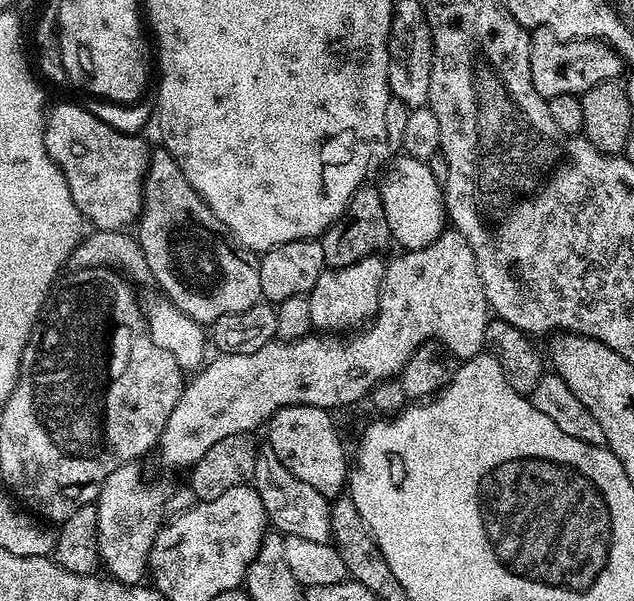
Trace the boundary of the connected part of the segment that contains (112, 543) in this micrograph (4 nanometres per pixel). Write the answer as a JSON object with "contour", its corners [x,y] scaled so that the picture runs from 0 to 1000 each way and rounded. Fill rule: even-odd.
{"contour":[[[203,770],[186,777],[158,809],[158,825],[151,829],[151,912],[156,932],[166,940],[169,958],[194,973],[218,973],[233,953],[233,925],[243,910],[243,897],[252,889],[262,867],[262,834],[246,814],[238,814],[221,789],[219,772]]]}

